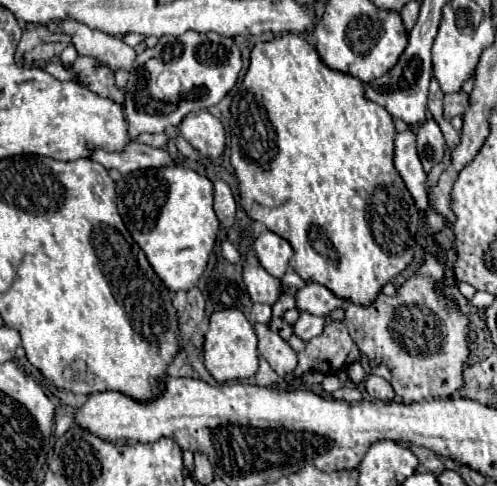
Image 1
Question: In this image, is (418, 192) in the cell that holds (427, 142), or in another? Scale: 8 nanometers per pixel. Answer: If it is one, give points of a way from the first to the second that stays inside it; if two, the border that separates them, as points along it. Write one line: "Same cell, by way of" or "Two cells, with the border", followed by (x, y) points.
Two cells, with the border (414, 129), (418, 157), (420, 158), (422, 167), (424, 168), (424, 171), (427, 174)

